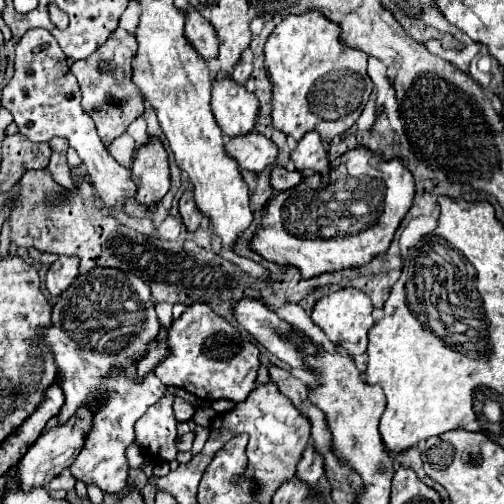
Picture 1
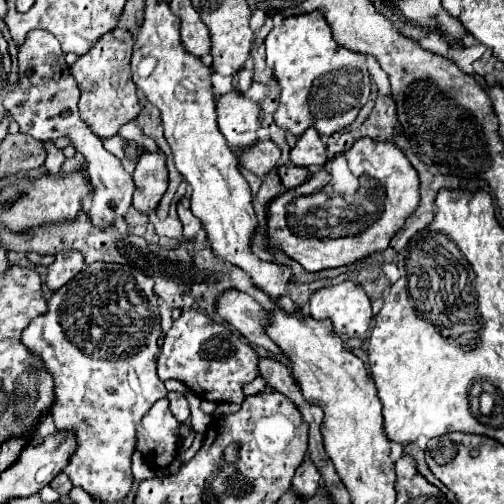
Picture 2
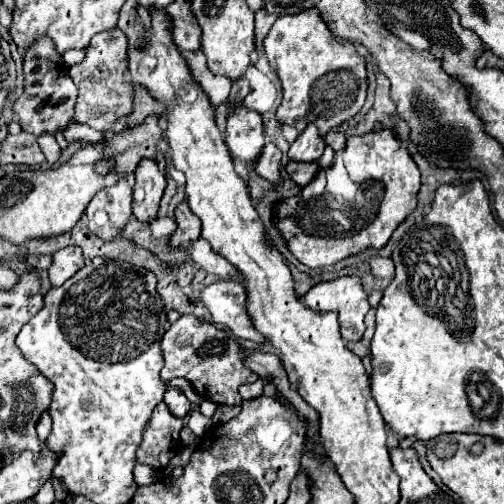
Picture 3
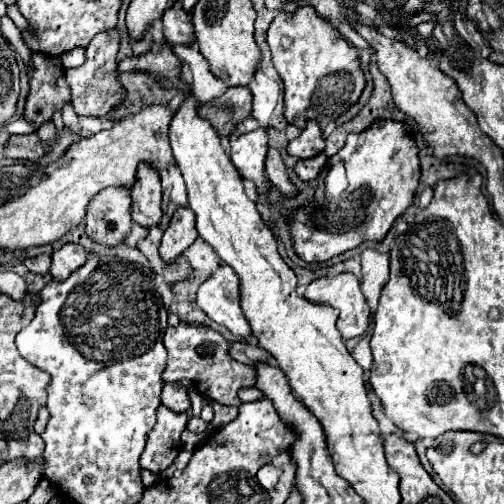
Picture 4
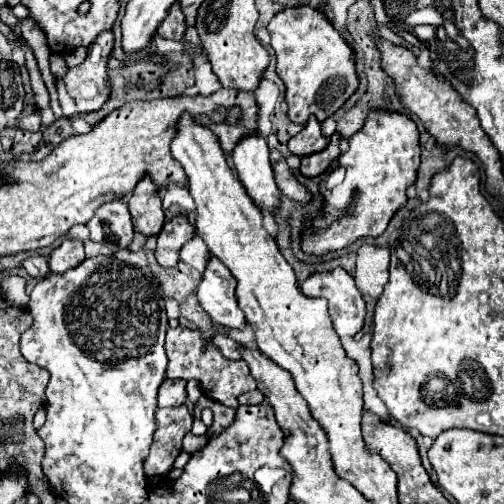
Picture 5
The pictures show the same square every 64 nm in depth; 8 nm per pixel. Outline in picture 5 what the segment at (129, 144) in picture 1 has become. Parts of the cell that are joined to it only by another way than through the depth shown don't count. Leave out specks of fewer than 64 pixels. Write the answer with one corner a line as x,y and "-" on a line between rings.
60,78
60,80
56,80
56,88
58,88
60,106
62,106
62,112
64,112
64,116
66,116
66,118
74,116
78,110
76,110
76,106
74,106
74,100
68,96
68,92
66,92
66,86
64,86
64,80
62,80
62,78

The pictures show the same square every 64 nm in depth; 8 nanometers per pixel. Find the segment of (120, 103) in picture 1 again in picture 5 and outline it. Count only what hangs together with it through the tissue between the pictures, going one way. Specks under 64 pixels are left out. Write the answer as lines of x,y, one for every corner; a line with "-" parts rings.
110,30
98,34
94,44
88,48
88,56
82,64
68,70
64,76
66,90
74,98
78,112
100,110
108,100
110,88
106,82
106,60
112,52
114,36

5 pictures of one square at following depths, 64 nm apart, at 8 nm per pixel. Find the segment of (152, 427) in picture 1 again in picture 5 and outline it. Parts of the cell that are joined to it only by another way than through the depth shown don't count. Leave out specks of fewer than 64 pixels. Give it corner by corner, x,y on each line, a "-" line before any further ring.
186,404
182,406
172,406
172,408
158,408
156,410
156,432
154,432
154,442
148,454
148,460
144,460
144,470
146,476
164,476
172,470
174,460
182,452
182,440
184,436
192,430
192,414
188,412

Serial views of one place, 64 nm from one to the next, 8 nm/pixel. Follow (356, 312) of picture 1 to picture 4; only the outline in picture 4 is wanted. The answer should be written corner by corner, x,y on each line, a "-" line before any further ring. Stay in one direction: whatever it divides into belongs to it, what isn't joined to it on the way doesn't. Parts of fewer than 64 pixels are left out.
342,272
336,276
316,278
306,286
304,298
330,304
340,312
338,330
344,340
362,336
368,328
370,308
360,292
360,282
354,274

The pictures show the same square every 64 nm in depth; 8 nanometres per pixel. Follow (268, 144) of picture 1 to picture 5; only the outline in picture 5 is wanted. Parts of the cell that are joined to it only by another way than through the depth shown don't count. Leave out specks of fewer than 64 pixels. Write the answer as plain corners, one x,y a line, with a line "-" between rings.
272,150
270,152
270,162
272,162
272,168
274,168
274,178
276,178
276,184
280,188
280,192
288,198
292,198
294,202
298,204
308,204
312,200
312,194
308,192
308,188
296,180
296,176
292,174
286,158

